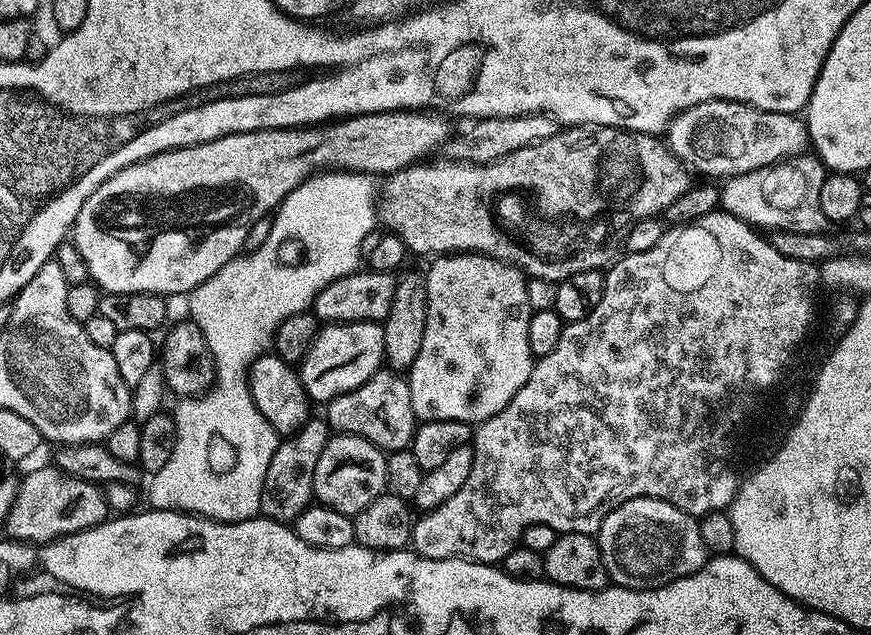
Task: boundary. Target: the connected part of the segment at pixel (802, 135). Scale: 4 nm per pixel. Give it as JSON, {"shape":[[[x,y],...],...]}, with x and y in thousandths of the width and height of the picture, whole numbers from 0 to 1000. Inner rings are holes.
{"shape":[[[845,157],[806,161],[777,180],[765,203],[765,225],[796,272],[805,271],[808,280],[856,274],[927,241],[930,233],[928,197],[917,181],[881,176]]]}

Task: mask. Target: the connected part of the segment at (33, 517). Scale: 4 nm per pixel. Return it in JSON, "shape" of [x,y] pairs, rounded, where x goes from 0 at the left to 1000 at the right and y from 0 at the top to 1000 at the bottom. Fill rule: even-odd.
{"shape":[[[56,734],[56,737],[41,737],[28,757],[22,757],[18,770],[18,789],[14,792],[14,802],[9,806],[9,817],[3,820],[8,843],[15,852],[29,857],[48,858],[56,857],[60,850],[67,850],[71,844],[84,844],[96,831],[107,831],[118,825],[125,817],[126,802],[124,786],[118,773],[104,756],[92,756],[88,750],[82,750],[72,743],[70,737]]]}

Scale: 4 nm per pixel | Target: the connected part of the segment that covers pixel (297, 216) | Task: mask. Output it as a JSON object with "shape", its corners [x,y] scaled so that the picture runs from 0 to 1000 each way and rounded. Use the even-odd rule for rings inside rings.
{"shape":[[[377,268],[371,274],[364,274],[357,277],[354,283],[348,283],[317,329],[312,340],[310,375],[305,375],[305,381],[301,381],[301,387],[296,387],[296,394],[280,397],[270,403],[264,413],[259,413],[259,419],[255,419],[255,425],[250,425],[245,435],[237,438],[237,444],[232,444],[223,458],[215,461],[215,496],[230,515],[239,540],[239,550],[243,553],[243,565],[248,569],[248,597],[243,609],[234,622],[217,624],[203,635],[207,638],[203,639],[202,649],[200,647],[202,663],[200,715],[195,715],[195,728],[191,728],[191,734],[186,734],[186,740],[173,745],[172,750],[175,764],[170,769],[170,787],[175,792],[171,795],[176,802],[185,806],[206,803],[233,813],[241,819],[250,819],[258,825],[268,825],[274,819],[288,819],[300,811],[299,780],[301,778],[301,759],[305,753],[305,739],[310,735],[310,721],[315,721],[317,704],[321,701],[323,688],[317,685],[317,680],[310,671],[310,665],[305,665],[305,658],[301,655],[301,646],[296,646],[296,639],[289,625],[289,614],[285,606],[285,591],[289,584],[289,573],[313,546],[319,513],[324,513],[324,507],[328,501],[333,501],[343,491],[355,490],[362,480],[365,463],[370,457],[374,457],[374,450],[379,450],[379,444],[383,444],[394,435],[401,435],[402,430],[410,427],[414,420],[416,375],[420,375],[420,369],[428,365],[434,353],[434,309],[429,301],[429,290],[427,296],[427,288],[429,288],[429,283],[426,276],[416,271],[392,271],[389,268]]]}

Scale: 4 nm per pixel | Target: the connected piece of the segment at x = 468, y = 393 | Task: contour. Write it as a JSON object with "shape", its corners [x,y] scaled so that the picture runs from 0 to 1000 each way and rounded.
{"shape":[[[526,397],[522,400],[505,400],[489,427],[489,526],[485,526],[485,551],[480,564],[475,564],[473,578],[466,587],[471,608],[471,635],[475,638],[475,652],[479,663],[489,661],[525,661],[543,671],[550,671],[555,661],[561,661],[572,646],[576,646],[604,608],[611,587],[613,562],[608,551],[608,501],[611,483],[604,469],[606,441],[591,416],[583,416],[579,409],[569,409],[565,403],[555,403],[552,397]]]}

